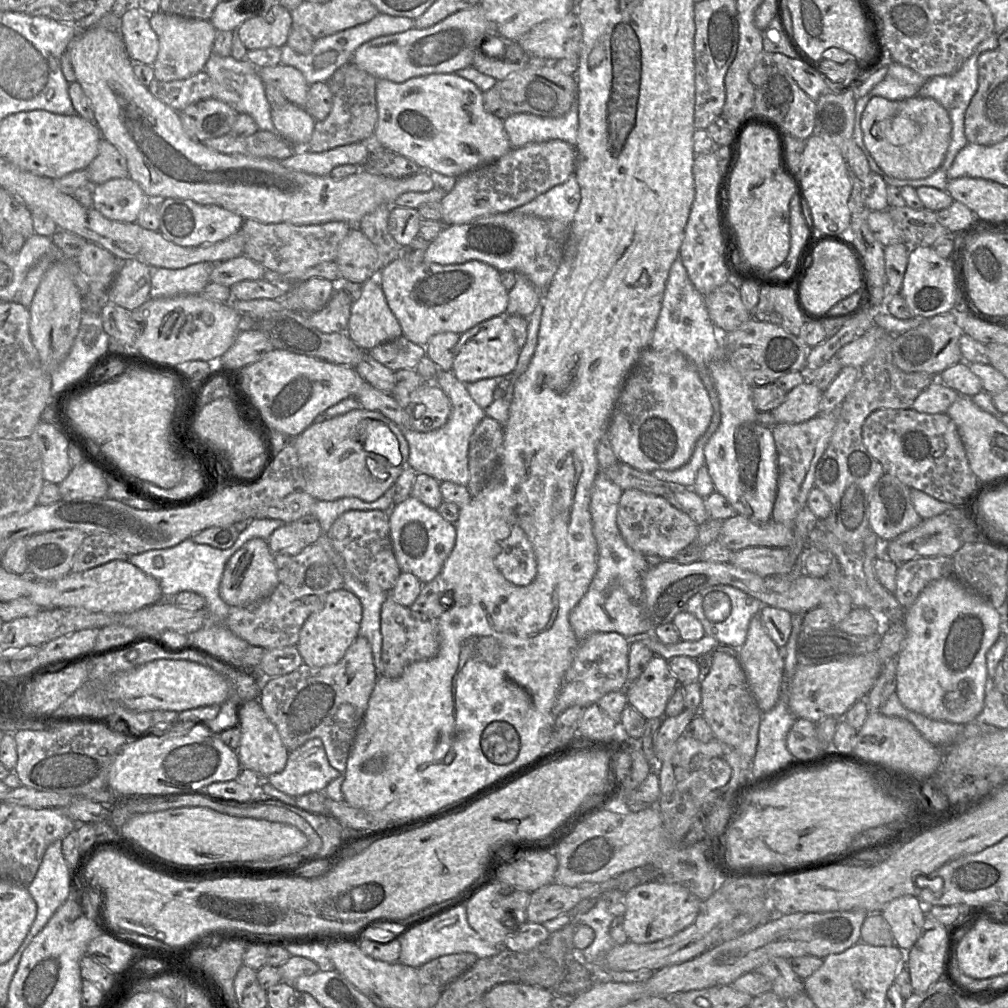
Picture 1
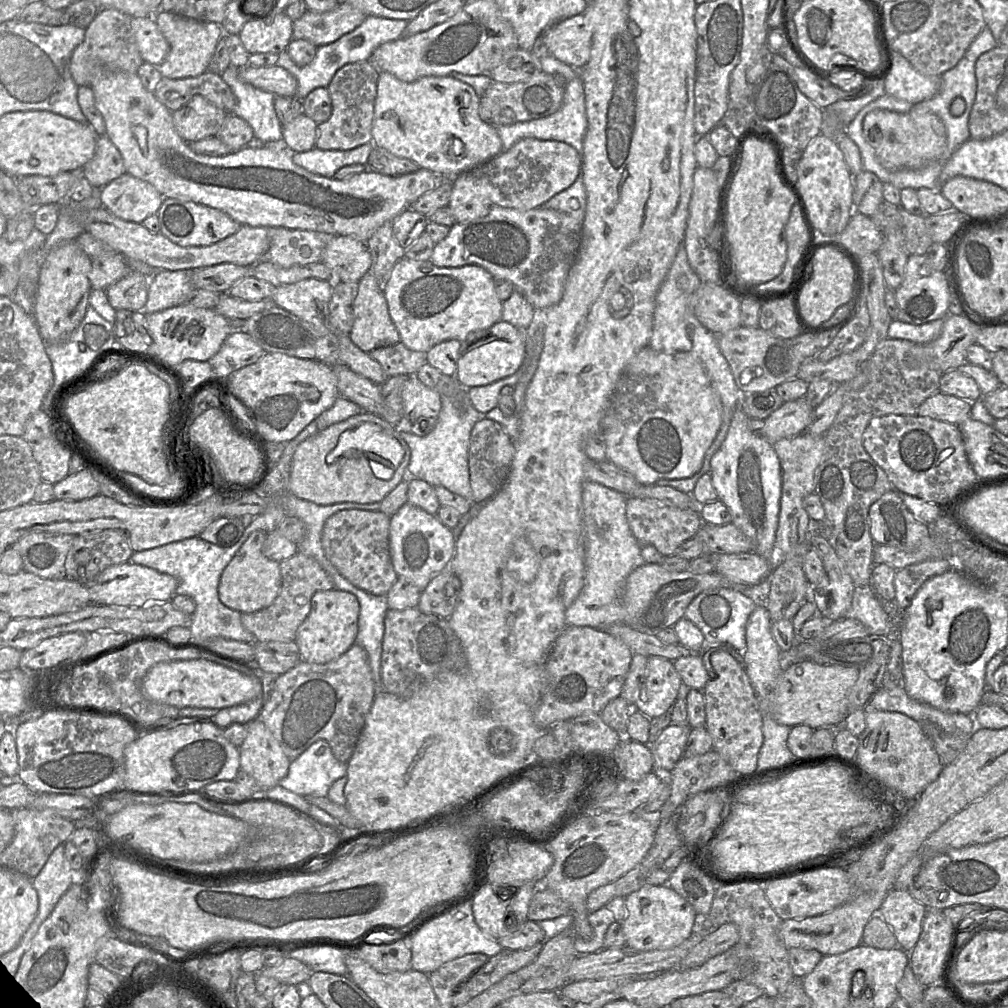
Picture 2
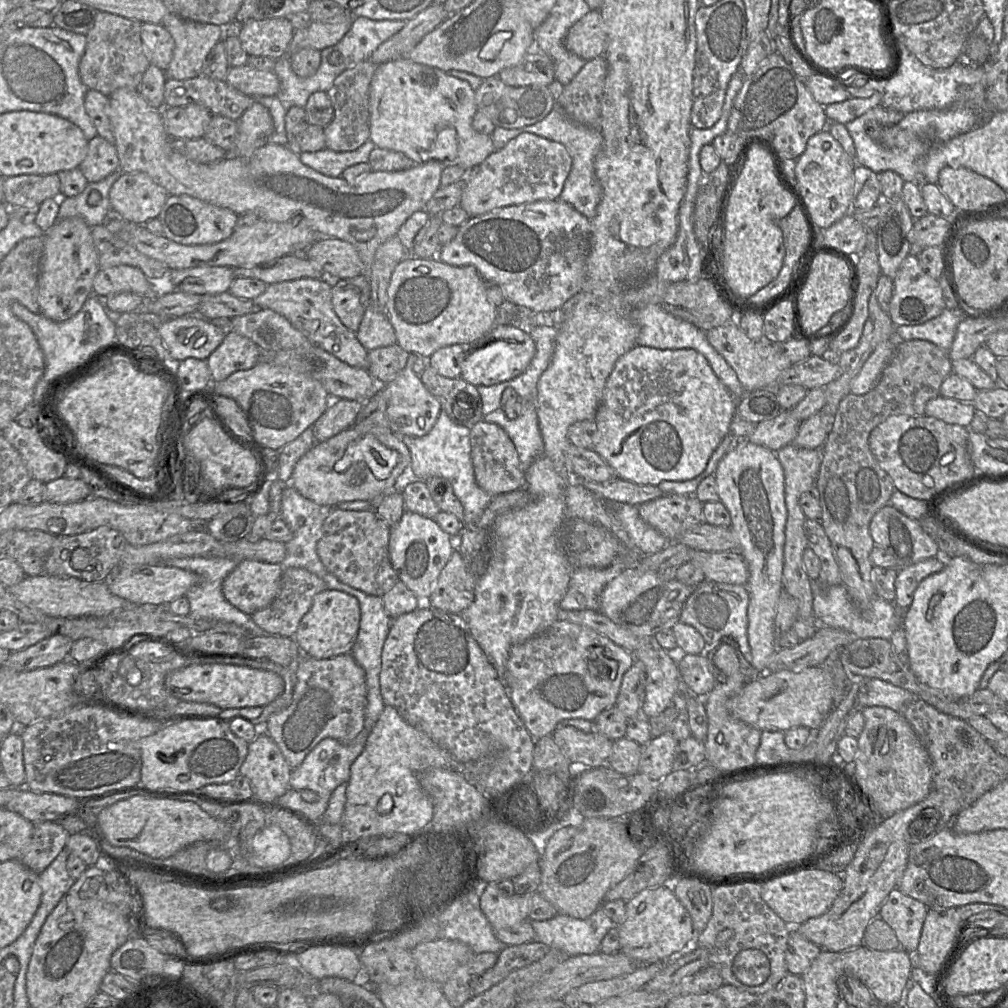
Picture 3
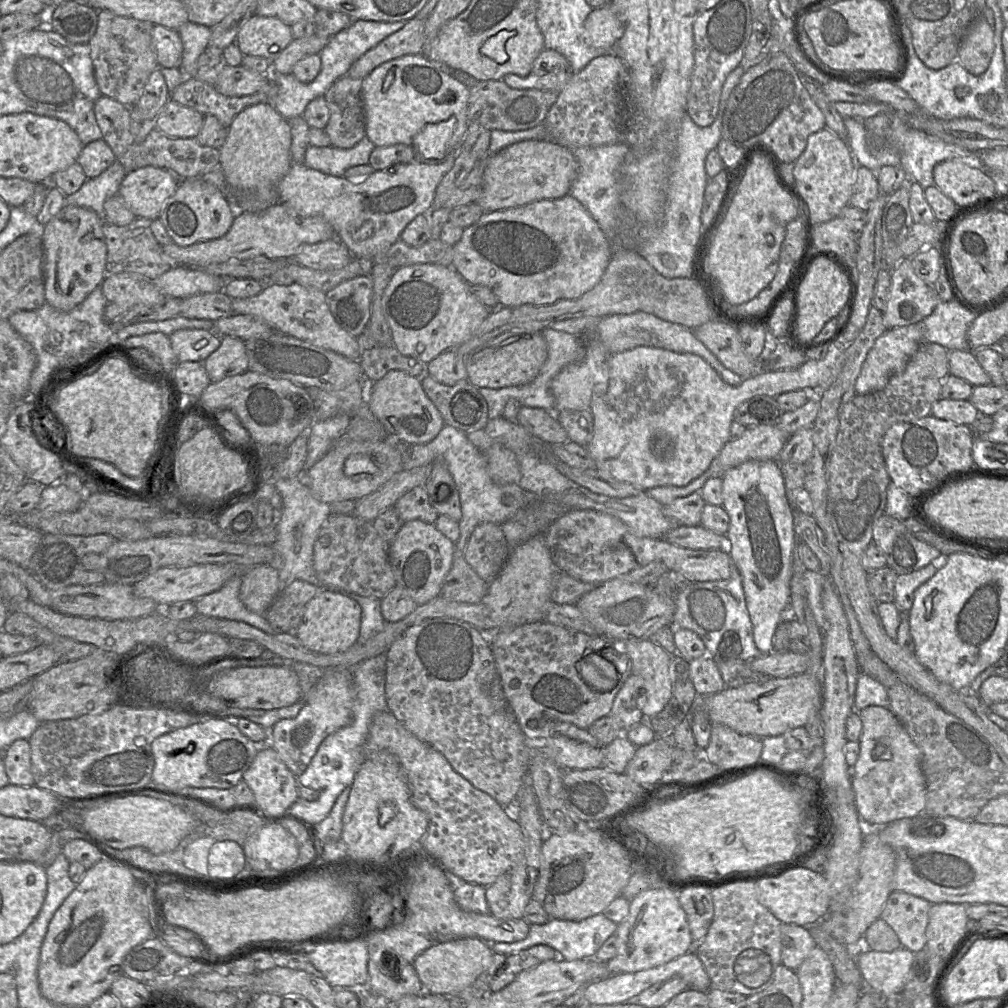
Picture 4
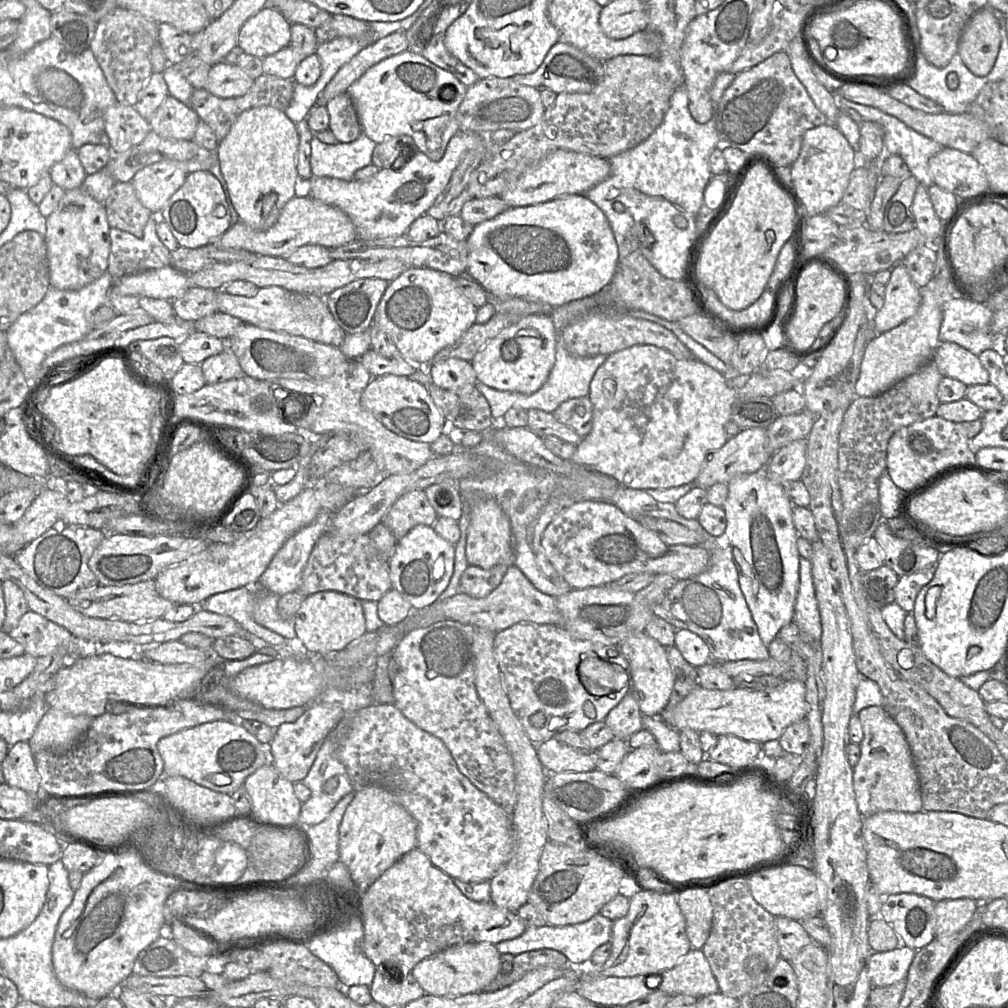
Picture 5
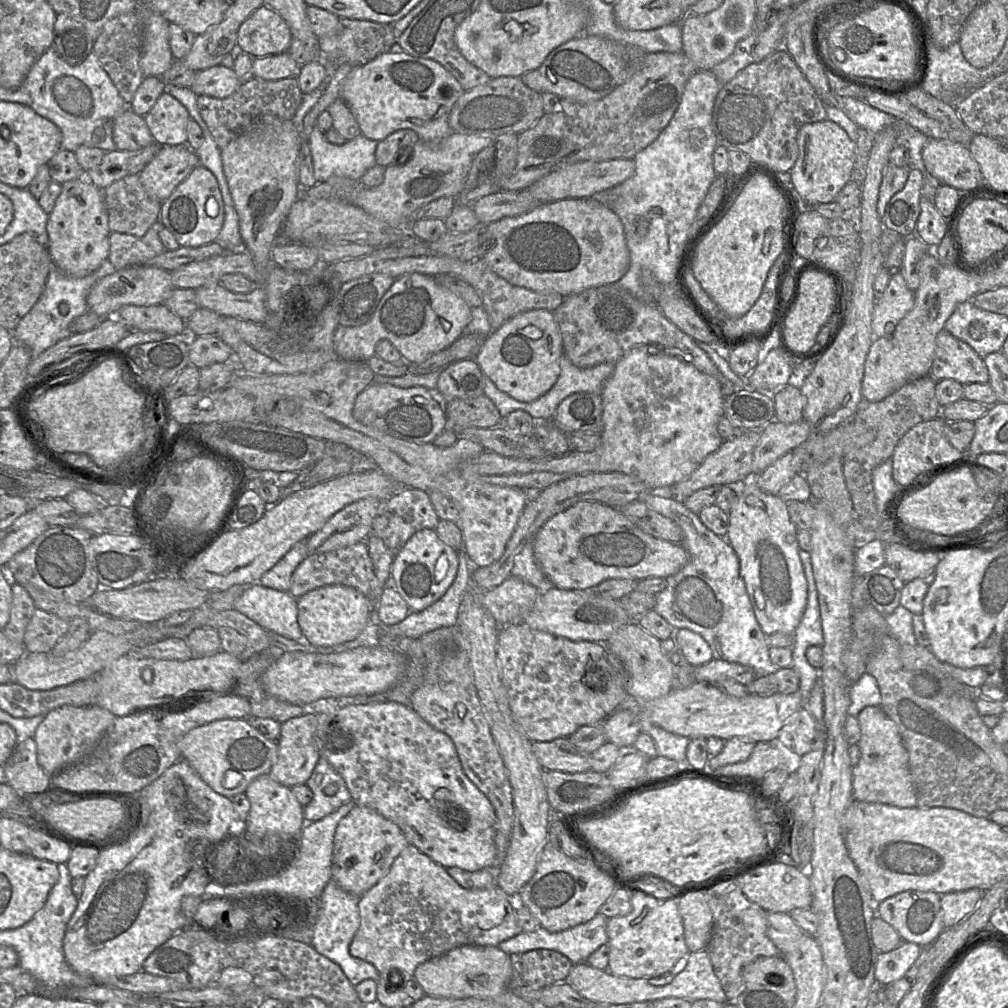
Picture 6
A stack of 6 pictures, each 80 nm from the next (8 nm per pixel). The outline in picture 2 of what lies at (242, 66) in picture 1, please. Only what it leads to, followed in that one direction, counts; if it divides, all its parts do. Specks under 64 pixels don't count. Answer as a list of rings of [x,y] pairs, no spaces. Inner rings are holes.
[[[231,65],[221,74],[221,78],[229,85],[237,99],[237,105],[233,110],[233,114],[249,123],[254,132],[254,142],[269,143],[281,141],[283,139],[282,125],[274,108],[276,96],[244,81],[240,76],[240,70],[241,68]]]

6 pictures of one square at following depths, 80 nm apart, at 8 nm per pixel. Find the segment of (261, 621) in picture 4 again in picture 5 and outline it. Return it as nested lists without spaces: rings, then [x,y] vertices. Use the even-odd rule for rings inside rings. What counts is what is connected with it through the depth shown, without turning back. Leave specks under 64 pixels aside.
[[[259,582],[257,586],[244,586],[214,594],[195,607],[233,618],[246,631],[256,635],[270,645],[285,644],[288,639],[259,625],[253,619],[254,589],[261,589]]]

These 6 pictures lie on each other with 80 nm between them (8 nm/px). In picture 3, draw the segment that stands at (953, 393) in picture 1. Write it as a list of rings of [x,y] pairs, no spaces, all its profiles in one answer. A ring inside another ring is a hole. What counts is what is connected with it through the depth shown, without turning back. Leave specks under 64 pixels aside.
[[[938,395],[926,403],[924,415],[935,417],[949,424],[969,427],[975,410],[974,400],[957,400]]]

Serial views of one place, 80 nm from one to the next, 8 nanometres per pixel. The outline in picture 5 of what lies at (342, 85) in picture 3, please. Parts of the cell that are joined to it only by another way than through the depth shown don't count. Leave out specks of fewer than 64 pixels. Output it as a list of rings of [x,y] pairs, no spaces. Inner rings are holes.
[[[341,93],[326,104],[329,113],[329,127],[340,143],[355,141],[362,133],[362,128],[351,97]]]

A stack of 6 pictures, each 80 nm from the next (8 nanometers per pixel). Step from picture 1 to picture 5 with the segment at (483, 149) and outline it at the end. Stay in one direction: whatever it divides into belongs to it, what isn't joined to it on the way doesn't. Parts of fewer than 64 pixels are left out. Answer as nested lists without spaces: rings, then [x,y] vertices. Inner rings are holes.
[[[405,51],[369,68],[346,92],[354,103],[362,133],[376,144],[388,137],[408,135],[419,151],[439,161],[450,139],[461,131],[457,111],[467,89],[448,71],[418,54]]]

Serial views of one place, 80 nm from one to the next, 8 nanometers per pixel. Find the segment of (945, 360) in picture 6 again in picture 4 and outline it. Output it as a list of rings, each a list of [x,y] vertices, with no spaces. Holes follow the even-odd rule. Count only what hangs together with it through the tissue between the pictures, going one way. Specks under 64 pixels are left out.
[[[972,350],[948,351],[949,374],[962,378],[972,386],[992,384],[990,376],[982,368]]]

